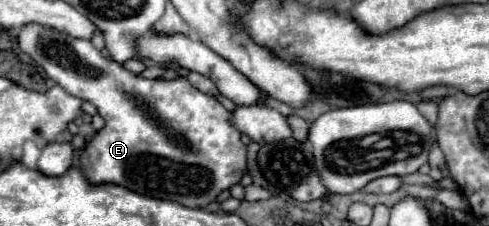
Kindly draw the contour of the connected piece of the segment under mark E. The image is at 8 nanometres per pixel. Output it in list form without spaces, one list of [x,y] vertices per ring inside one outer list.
[[[38,23],[20,27],[18,47],[28,53],[54,83],[62,85],[64,91],[94,103],[106,121],[88,141],[80,157],[80,167],[84,175],[88,173],[90,183],[116,183],[148,197],[176,201],[186,207],[202,207],[214,201],[220,191],[238,183],[246,173],[246,145],[240,141],[240,131],[230,123],[230,111],[214,97],[192,87],[184,77],[174,81],[140,79],[116,61],[102,57],[90,41],[72,39],[62,31],[52,31],[52,27],[40,27]]]

